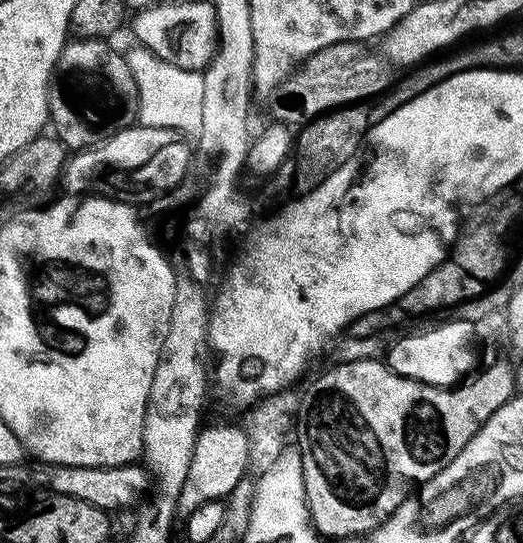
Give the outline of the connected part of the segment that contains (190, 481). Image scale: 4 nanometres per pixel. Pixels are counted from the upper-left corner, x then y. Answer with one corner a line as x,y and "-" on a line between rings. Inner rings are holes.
206,424
197,434
197,442
191,455
191,467
179,491
178,514
187,519
196,509
203,507
203,503
228,498
229,492
239,482
246,480
248,473
245,472
250,472
250,469
246,430
237,425

